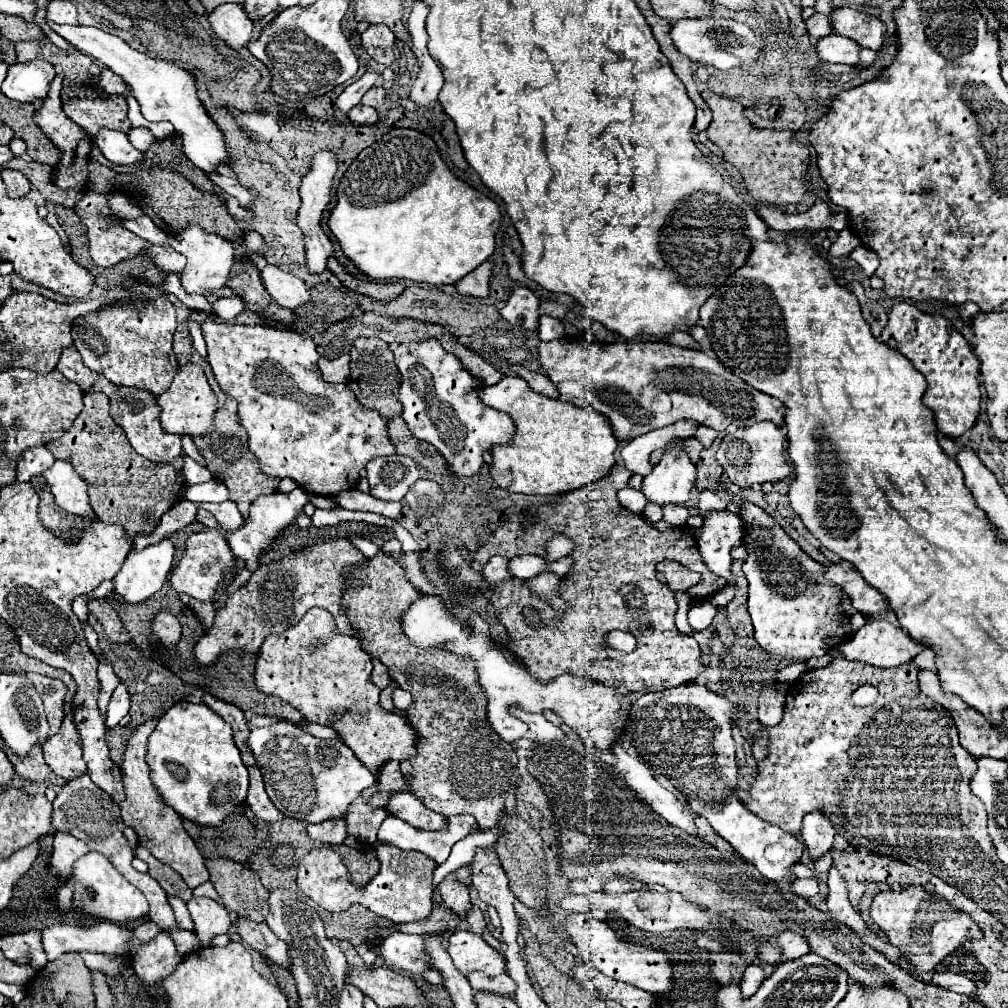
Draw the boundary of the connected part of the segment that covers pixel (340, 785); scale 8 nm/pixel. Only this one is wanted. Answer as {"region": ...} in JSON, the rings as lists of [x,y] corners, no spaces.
{"region":[[[287,721],[251,729],[251,751],[267,783],[271,803],[291,819],[323,823],[343,817],[349,803],[353,803],[363,789],[371,787],[369,769],[345,743],[317,739]]]}

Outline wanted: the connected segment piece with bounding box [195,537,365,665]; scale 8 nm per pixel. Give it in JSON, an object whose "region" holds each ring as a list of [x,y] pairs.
{"region":[[[337,537],[303,547],[301,551],[293,551],[279,561],[259,565],[247,585],[229,595],[225,607],[217,611],[213,627],[195,645],[197,661],[211,665],[217,659],[219,651],[225,649],[257,653],[267,635],[283,633],[285,629],[297,625],[299,619],[313,607],[327,609],[333,615],[337,632],[353,635],[355,631],[351,629],[345,609],[341,607],[341,593],[345,589],[341,571],[353,563],[365,563],[365,555],[359,553],[347,539]]]}

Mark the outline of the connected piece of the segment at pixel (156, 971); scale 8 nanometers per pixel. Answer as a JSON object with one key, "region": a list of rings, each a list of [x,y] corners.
{"region":[[[161,931],[135,953],[133,969],[145,983],[157,983],[169,977],[169,973],[173,973],[181,961],[183,957],[175,951],[173,939],[169,933]]]}

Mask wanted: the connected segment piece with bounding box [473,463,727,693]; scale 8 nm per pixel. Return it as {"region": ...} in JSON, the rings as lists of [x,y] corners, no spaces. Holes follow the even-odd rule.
{"region":[[[617,463],[601,481],[565,493],[555,503],[529,507],[525,513],[511,515],[495,531],[477,533],[479,547],[473,553],[475,563],[485,563],[491,555],[503,555],[507,559],[517,555],[537,555],[545,559],[545,541],[549,541],[553,533],[565,533],[577,545],[577,549],[569,555],[573,559],[573,569],[561,579],[559,585],[561,597],[569,601],[569,609],[561,619],[557,619],[555,611],[549,609],[545,627],[527,627],[521,615],[525,599],[529,605],[537,603],[539,607],[543,605],[543,599],[539,599],[525,585],[525,581],[519,579],[499,583],[489,597],[497,621],[507,629],[511,651],[541,683],[549,683],[565,673],[591,683],[593,643],[605,643],[607,633],[615,629],[635,635],[637,649],[633,653],[609,653],[603,649],[599,681],[607,687],[627,687],[637,693],[661,691],[689,683],[705,671],[699,661],[699,643],[691,635],[679,633],[675,627],[677,601],[673,591],[657,581],[655,565],[663,559],[677,559],[679,563],[693,567],[693,571],[701,571],[703,581],[689,589],[697,601],[699,597],[709,597],[717,589],[723,589],[727,581],[711,573],[705,561],[701,561],[697,539],[689,527],[657,531],[645,517],[621,507],[617,491],[627,487],[631,477],[633,471]],[[525,517],[535,521],[525,527]]]}

